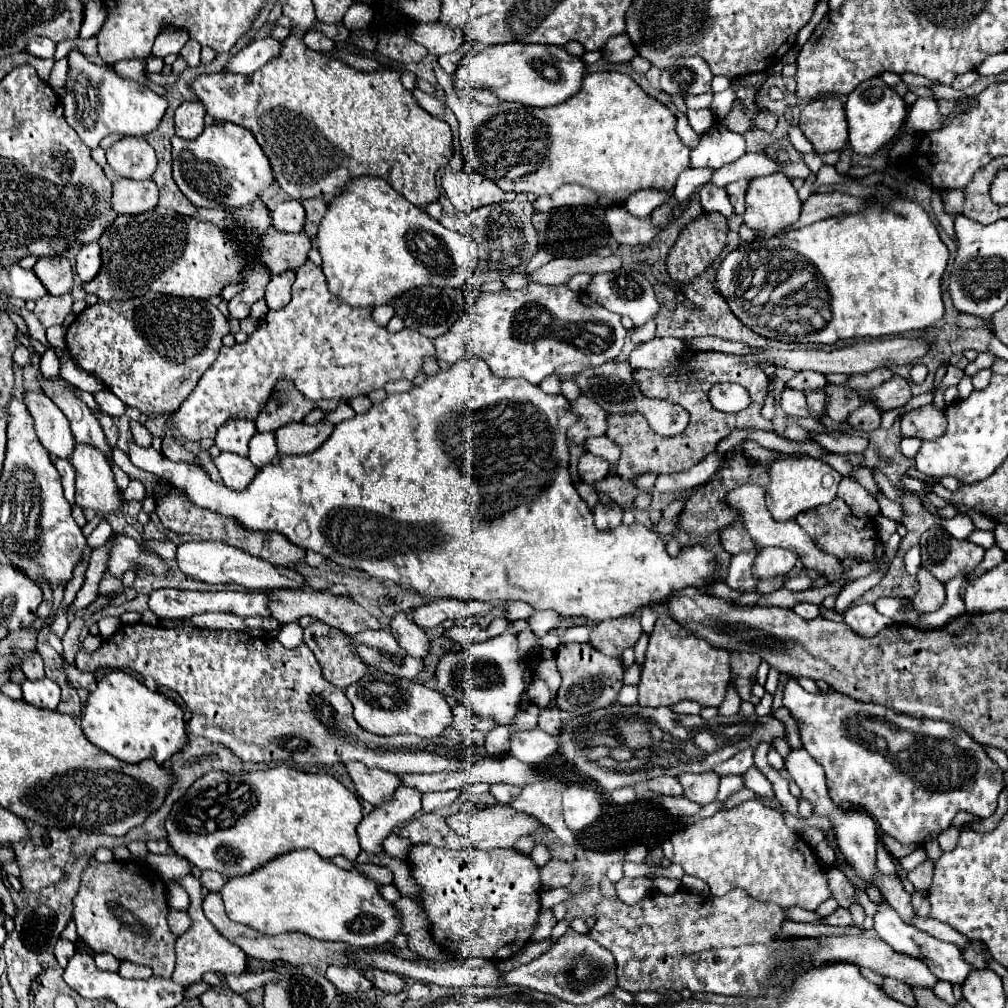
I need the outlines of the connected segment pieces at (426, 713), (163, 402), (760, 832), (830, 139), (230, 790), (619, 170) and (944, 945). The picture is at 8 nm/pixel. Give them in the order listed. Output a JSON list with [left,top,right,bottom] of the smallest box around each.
[[345,672,453,738],[65,292,227,418],[671,800,831,910],[799,96,847,152],[165,764,363,878],[445,72,691,208],[873,896,973,984]]

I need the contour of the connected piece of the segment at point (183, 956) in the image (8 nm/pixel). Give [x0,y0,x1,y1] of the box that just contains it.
[173,876,247,986]

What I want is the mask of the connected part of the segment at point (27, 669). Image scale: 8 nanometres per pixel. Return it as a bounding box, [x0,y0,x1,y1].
[15,650,45,680]

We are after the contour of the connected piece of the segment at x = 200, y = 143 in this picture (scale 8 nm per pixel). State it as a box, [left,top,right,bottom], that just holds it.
[171,122,273,210]

